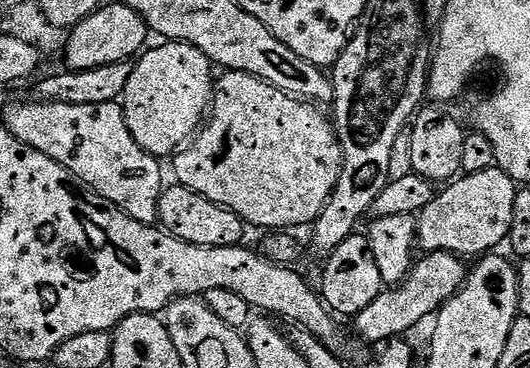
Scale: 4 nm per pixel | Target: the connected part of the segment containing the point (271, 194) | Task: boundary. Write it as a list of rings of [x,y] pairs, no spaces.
[[[233,71],[223,72],[217,78],[214,95],[204,124],[199,128],[196,136],[189,144],[173,154],[173,180],[177,184],[196,191],[196,195],[204,195],[204,199],[208,199],[212,203],[216,203],[220,207],[224,207],[228,211],[240,215],[240,219],[245,221],[247,226],[254,228],[255,225],[258,229],[266,229],[265,231],[290,231],[293,230],[293,225],[309,226],[318,218],[320,211],[324,211],[324,207],[328,203],[328,199],[340,179],[340,171],[342,170],[342,148],[338,142],[338,135],[333,120],[327,114],[325,117],[318,109],[321,108],[317,104],[291,97],[289,93],[272,87],[267,81],[259,77],[253,77],[247,73],[235,73]]]

